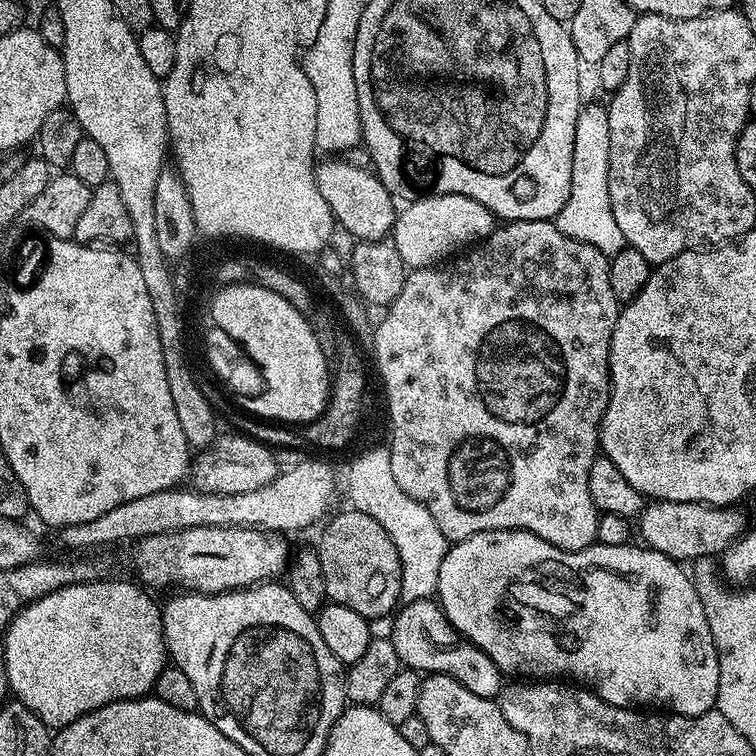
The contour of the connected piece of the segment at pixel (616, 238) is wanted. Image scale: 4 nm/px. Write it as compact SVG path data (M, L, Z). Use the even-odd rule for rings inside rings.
M585 103L578 114L574 134L574 162L570 174L570 198L566 206L554 218L554 223L562 234L575 240L586 242L609 258L615 256L626 246L625 236L614 219L610 206L608 189L608 167L610 166L610 118L603 103Z

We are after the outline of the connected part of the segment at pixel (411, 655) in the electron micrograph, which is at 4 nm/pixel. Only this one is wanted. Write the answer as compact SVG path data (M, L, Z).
M435 599L407 601L395 613L390 639L405 669L421 674L449 676L462 682L466 690L478 694L478 698L491 700L499 697L502 691L502 673L490 658L490 654L474 646L465 636L461 636Z

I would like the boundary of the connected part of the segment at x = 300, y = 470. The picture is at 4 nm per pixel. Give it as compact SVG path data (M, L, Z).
M300 460L293 468L285 472L283 469L270 482L266 482L266 486L246 490L246 494L218 494L207 490L186 492L183 488L177 486L154 494L142 494L142 498L122 502L122 506L114 506L114 510L106 510L106 514L90 518L90 522L59 529L58 536L68 548L94 550L86 548L94 548L98 544L120 544L128 539L138 542L147 536L190 530L194 526L234 525L289 534L299 528L308 528L311 524L319 525L329 515L328 507L336 496L336 476L324 460Z

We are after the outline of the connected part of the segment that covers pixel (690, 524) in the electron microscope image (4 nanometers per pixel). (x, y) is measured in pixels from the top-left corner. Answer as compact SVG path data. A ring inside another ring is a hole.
M652 500L651 502L645 503L644 509L640 512L638 517L638 536L641 536L643 547L653 548L658 550L662 554L666 554L671 560L679 560L681 562L695 562L701 558L716 558L719 557L725 549L729 548L734 541L740 539L746 531L746 525L744 525L744 516L739 512L739 507L736 506L713 506L711 504L676 504L672 500Z

